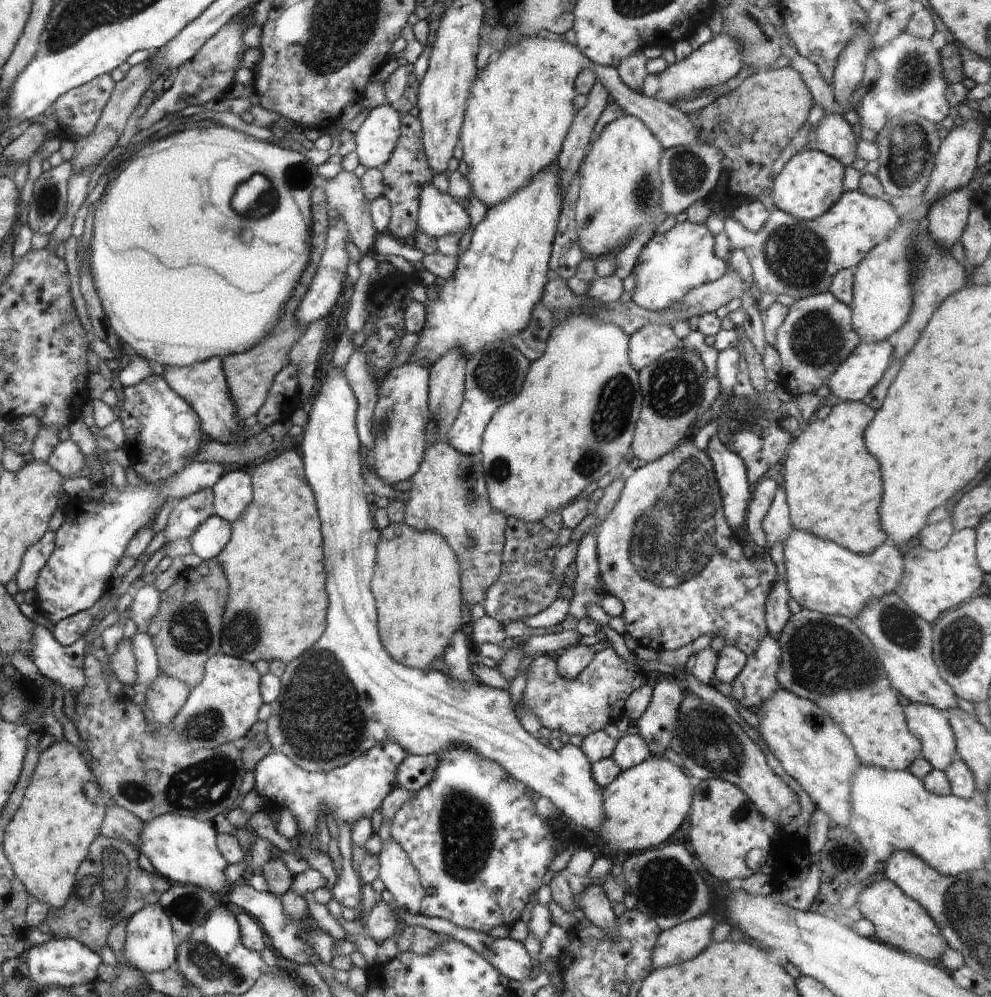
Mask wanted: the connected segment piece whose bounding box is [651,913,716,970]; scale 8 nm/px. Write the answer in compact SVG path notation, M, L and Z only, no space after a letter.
M706 913L662 931L652 953L653 970L684 963L698 956L712 941L715 924Z

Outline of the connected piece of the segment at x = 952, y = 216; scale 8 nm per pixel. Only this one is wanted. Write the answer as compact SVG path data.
M968 186L937 200L929 210L927 229L934 242L950 251L960 242L967 225L973 197Z

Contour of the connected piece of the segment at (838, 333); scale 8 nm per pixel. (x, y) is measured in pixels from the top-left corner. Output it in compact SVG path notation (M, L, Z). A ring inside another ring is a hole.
M830 291L796 299L787 308L774 344L781 358L780 380L777 383L788 389L793 397L816 393L821 386L828 385L834 371L860 343L858 333L852 328L851 316L851 308Z

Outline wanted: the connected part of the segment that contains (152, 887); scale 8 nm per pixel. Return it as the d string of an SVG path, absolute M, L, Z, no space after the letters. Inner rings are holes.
M104 835L97 836L90 845L74 880L74 890L68 902L59 909L50 906L45 916L46 924L54 938L79 940L96 952L96 956L108 944L110 931L118 923L128 922L142 907L159 902L160 897L172 886L172 882L158 872L147 872L146 868L142 868L142 852L138 848L126 841ZM80 920L88 922L84 930L80 928Z

